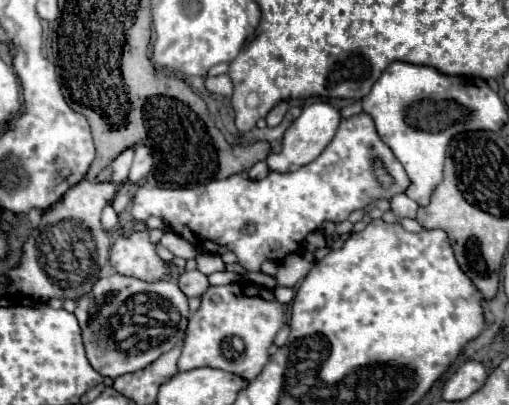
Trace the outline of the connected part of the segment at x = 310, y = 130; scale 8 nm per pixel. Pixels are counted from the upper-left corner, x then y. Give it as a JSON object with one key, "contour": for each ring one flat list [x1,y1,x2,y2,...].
{"contour":[[316,102,316,104,310,104,302,110,302,114,290,124,290,128,286,130,284,134,284,144,282,144,282,150,278,153,271,153,266,158,266,164,272,172,280,172,280,174,288,174,288,172,294,172,310,162,314,162,314,158,318,158,318,154,322,154,322,150,330,144,330,140,334,138,336,130,338,130,338,124,340,124,340,112,326,104,326,102]]}

